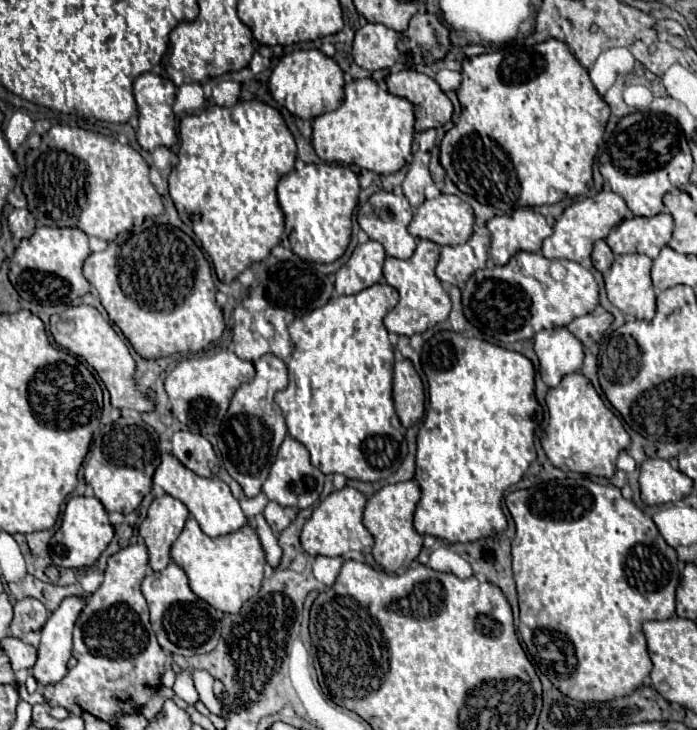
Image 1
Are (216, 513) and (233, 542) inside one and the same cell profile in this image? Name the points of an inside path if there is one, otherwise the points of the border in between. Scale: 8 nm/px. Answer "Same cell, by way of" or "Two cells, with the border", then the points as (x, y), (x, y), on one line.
Two cells, with the border (189, 516), (196, 519), (200, 529), (208, 537), (213, 538), (228, 535), (228, 533), (240, 531), (240, 529), (252, 525)

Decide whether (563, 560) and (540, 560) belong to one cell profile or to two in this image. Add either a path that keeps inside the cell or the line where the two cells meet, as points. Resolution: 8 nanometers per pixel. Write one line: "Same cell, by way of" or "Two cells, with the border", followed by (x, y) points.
Same cell, by way of (550, 568), (540, 561)

